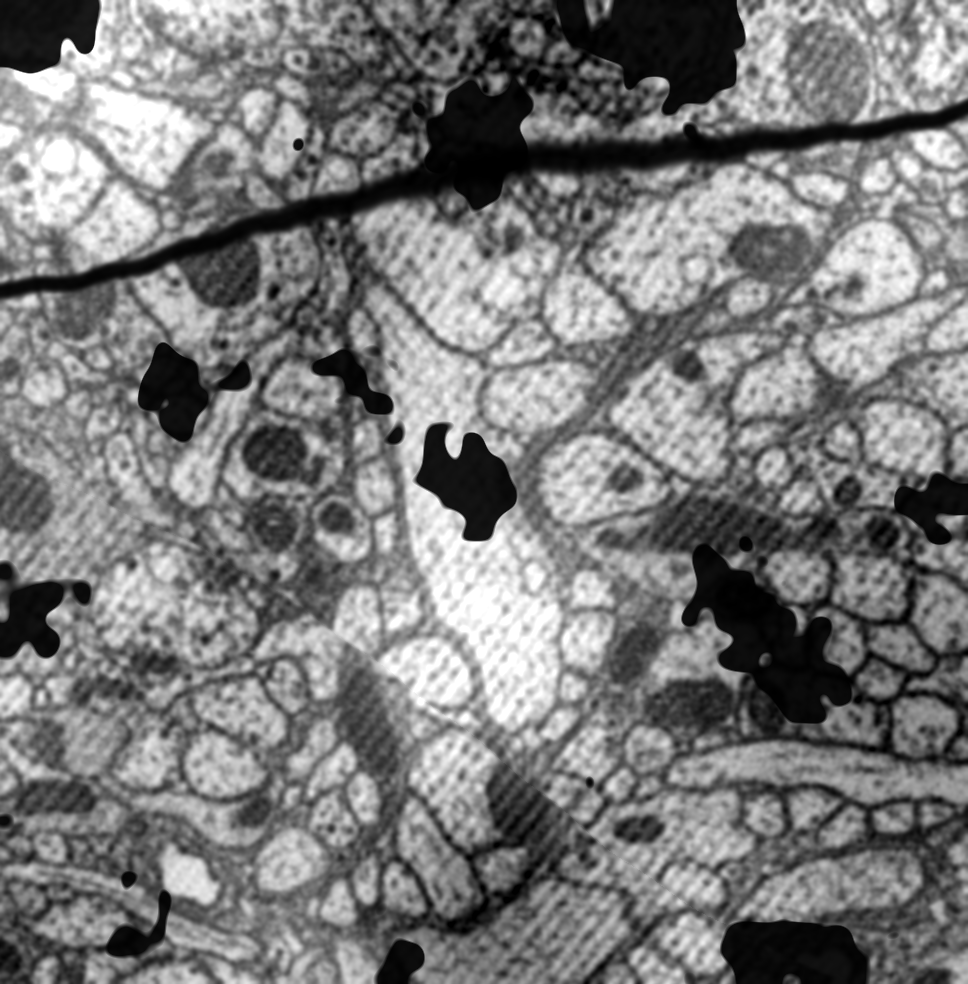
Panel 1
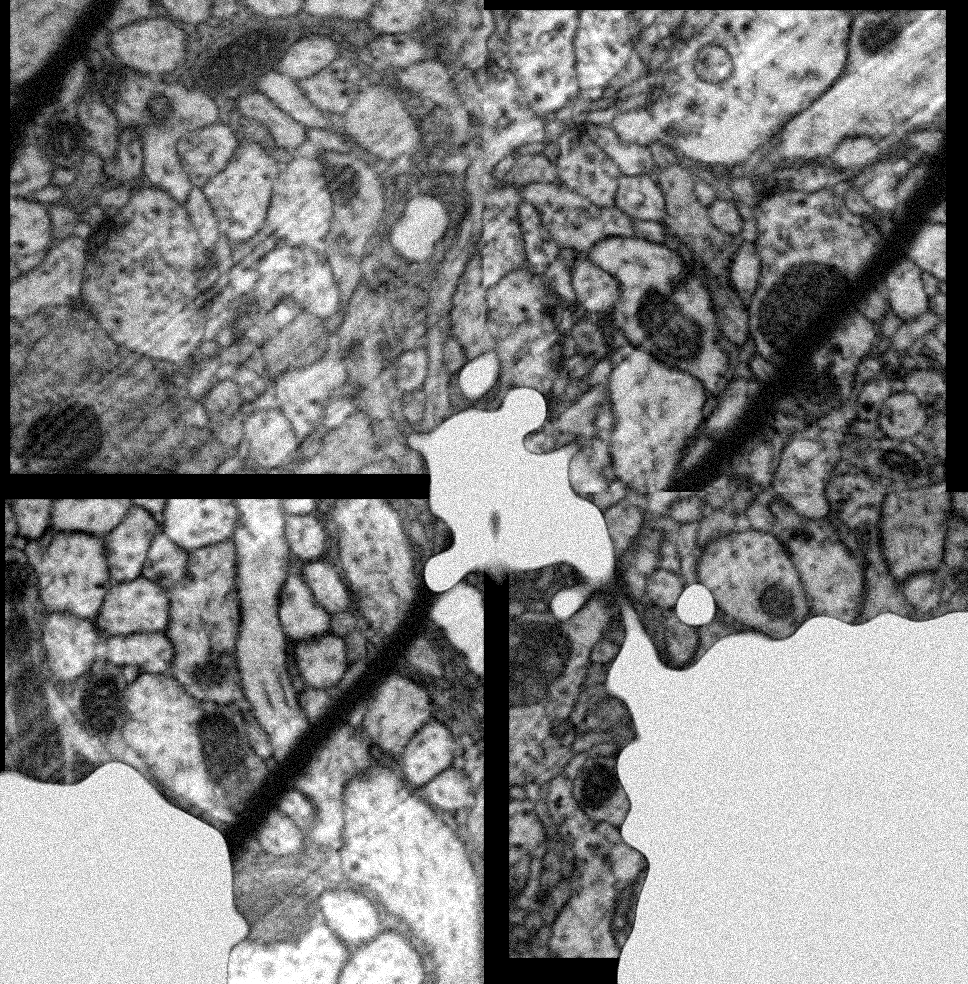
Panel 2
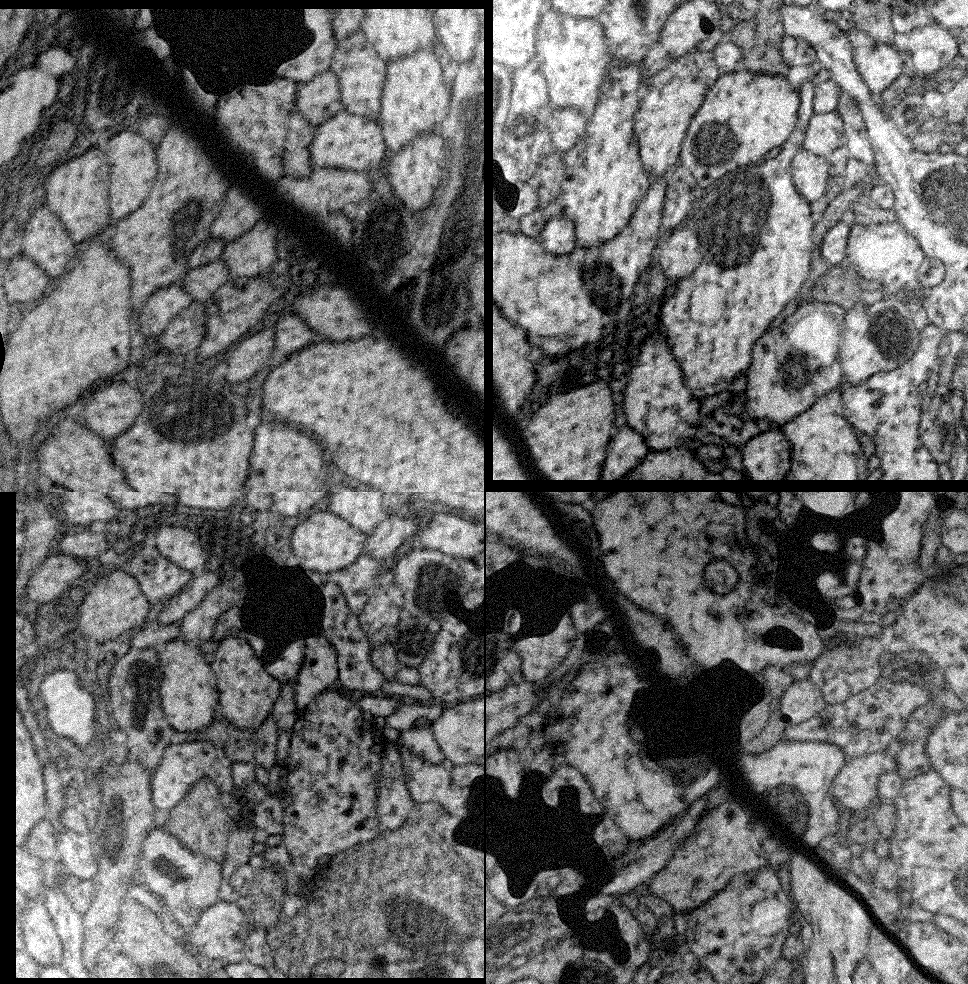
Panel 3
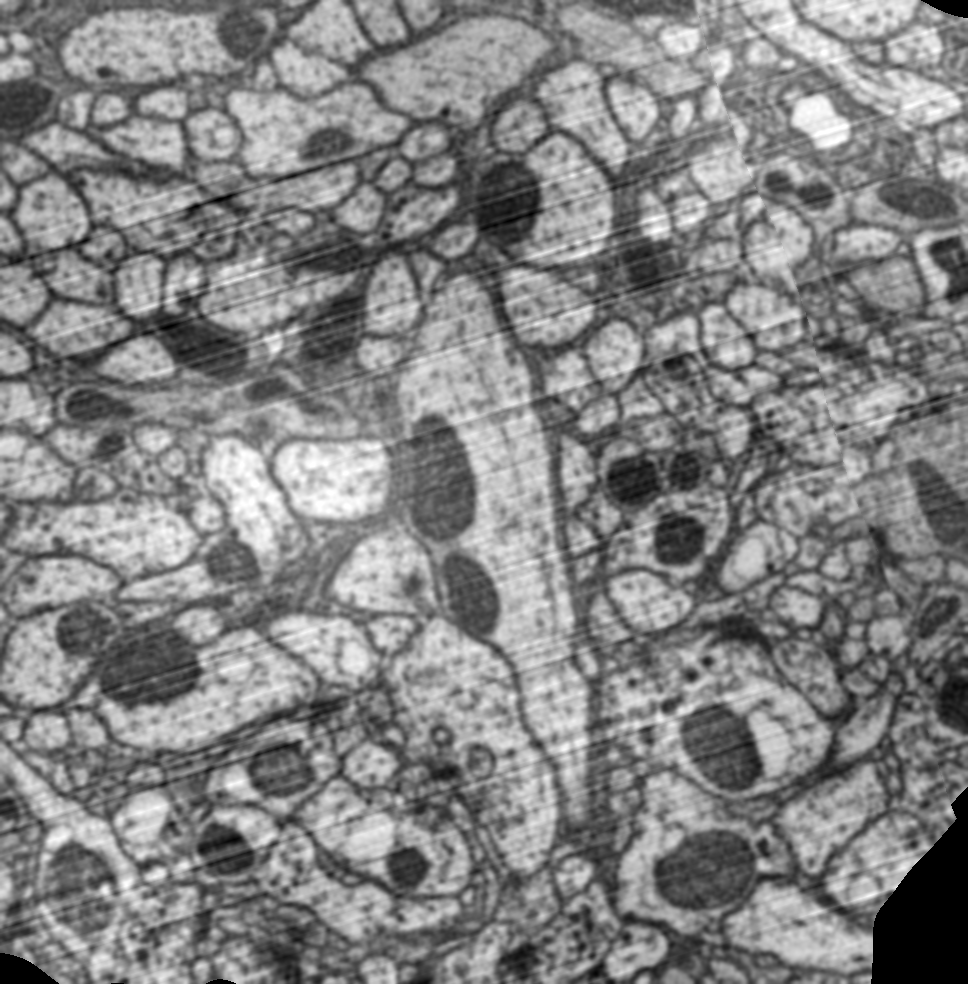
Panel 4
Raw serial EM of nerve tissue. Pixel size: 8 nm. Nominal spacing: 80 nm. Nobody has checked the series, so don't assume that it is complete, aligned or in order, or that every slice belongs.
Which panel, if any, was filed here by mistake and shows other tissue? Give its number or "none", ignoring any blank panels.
none

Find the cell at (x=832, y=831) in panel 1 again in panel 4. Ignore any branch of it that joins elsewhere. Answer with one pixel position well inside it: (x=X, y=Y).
(x=168, y=101)

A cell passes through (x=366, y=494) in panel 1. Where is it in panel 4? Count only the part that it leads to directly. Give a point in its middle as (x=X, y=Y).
(x=578, y=469)

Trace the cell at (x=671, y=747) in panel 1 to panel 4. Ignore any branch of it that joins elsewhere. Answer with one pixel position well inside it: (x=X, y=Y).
(x=364, y=210)

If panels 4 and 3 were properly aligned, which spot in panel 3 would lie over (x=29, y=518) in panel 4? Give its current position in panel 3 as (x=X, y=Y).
(x=617, y=65)

